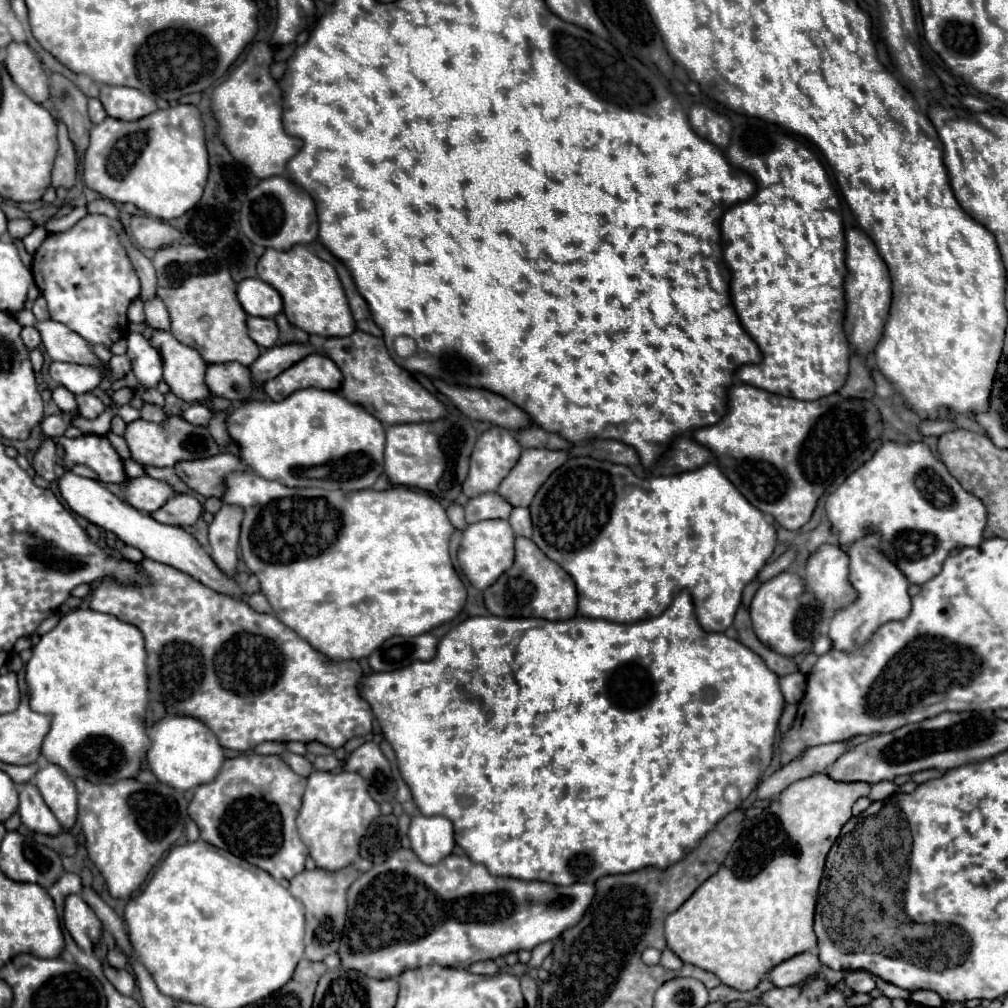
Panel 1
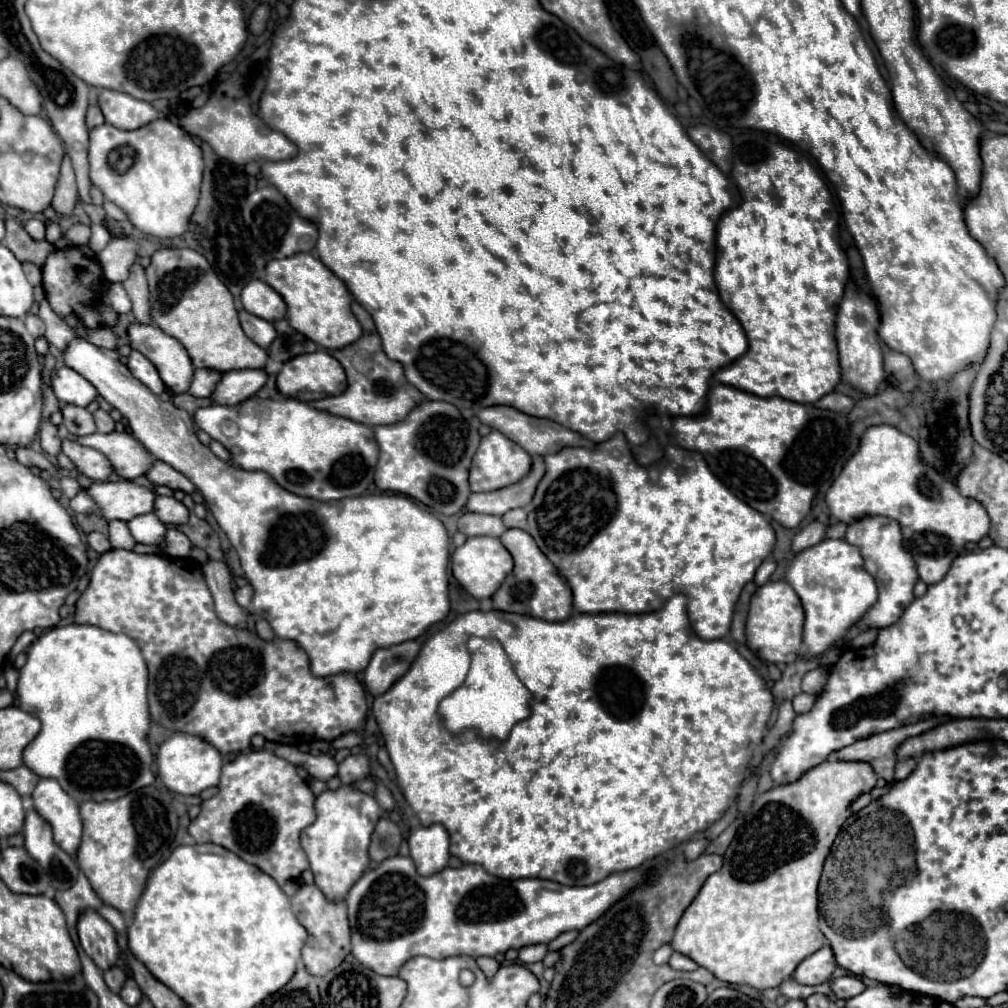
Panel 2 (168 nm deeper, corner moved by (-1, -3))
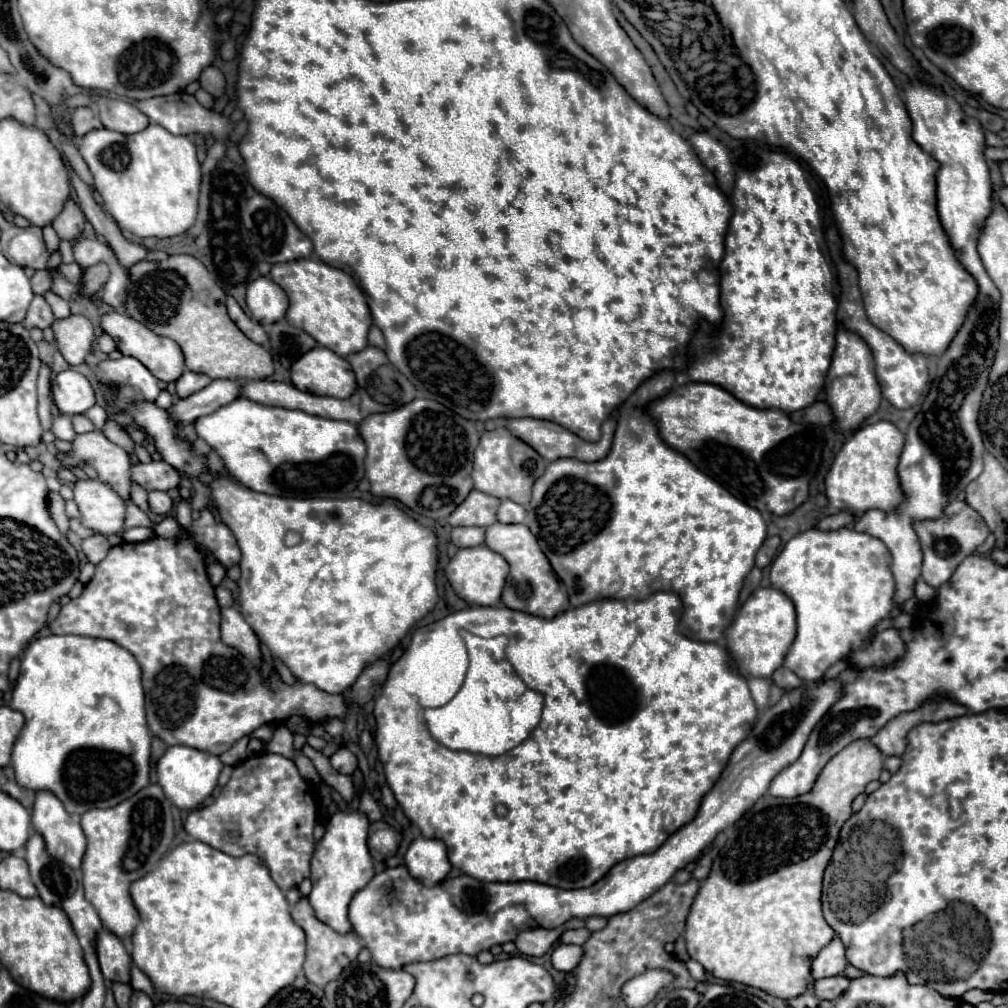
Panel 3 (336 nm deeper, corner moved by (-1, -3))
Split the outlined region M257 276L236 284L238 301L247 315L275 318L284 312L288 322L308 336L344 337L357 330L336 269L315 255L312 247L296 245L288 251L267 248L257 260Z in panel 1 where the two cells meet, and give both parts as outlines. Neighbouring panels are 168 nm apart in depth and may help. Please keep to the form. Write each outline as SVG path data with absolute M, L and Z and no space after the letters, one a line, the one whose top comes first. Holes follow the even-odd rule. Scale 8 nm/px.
M296 245L288 251L267 248L257 260L257 276L280 292L288 322L308 336L344 337L357 330L336 269L315 255L312 247Z
M259 277L243 279L236 290L240 306L249 316L275 318L283 312L280 292Z

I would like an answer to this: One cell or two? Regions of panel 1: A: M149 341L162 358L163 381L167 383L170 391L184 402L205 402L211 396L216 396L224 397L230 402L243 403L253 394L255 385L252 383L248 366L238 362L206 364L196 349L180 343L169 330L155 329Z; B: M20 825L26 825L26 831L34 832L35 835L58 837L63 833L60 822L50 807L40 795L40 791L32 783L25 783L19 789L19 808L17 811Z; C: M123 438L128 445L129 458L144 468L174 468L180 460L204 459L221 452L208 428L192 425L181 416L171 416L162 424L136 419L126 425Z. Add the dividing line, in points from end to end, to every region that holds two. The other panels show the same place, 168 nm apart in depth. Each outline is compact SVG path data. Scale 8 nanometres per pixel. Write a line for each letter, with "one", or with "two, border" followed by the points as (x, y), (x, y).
A: two, border (208, 364), (204, 369), (203, 380), (204, 387), (211, 395)
B: one
C: one

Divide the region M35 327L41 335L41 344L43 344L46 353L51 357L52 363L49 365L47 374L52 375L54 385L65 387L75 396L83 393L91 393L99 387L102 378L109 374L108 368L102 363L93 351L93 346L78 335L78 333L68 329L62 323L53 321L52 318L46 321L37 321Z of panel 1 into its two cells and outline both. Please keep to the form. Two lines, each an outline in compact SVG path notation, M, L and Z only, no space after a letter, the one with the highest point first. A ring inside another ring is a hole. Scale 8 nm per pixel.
M52 318L37 321L35 327L41 335L41 344L53 362L92 366L98 368L103 376L109 374L106 365L96 357L93 346L90 346L90 343L78 333L62 323L53 321Z
M52 362L49 366L47 374L50 373L56 381L54 385L65 387L75 396L91 393L99 387L104 377L98 368L92 366L63 362Z

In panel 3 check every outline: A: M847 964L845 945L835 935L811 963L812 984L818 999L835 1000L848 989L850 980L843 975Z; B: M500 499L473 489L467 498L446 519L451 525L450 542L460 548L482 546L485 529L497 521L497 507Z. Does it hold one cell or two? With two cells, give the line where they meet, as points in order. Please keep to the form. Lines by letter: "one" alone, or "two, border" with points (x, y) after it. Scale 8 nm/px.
A: two, border (842, 975), (819, 977), (812, 981)
B: two, border (452, 527), (475, 525), (484, 529)

